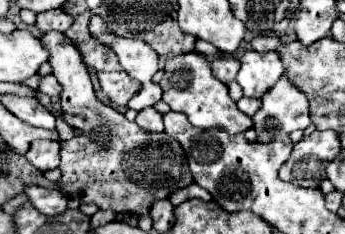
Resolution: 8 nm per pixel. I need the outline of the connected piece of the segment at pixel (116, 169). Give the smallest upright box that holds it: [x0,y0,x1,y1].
[42,32,194,216]

